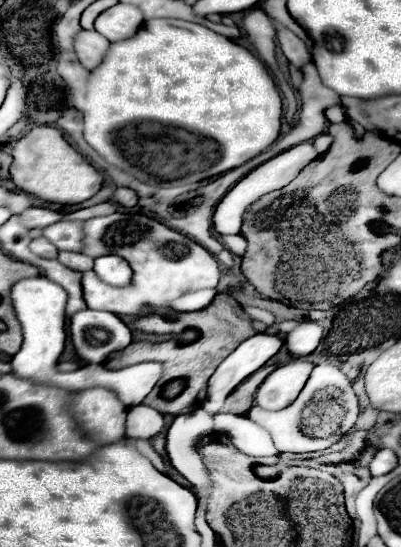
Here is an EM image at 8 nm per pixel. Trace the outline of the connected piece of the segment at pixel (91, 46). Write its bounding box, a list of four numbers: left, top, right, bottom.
[75,31,109,69]

